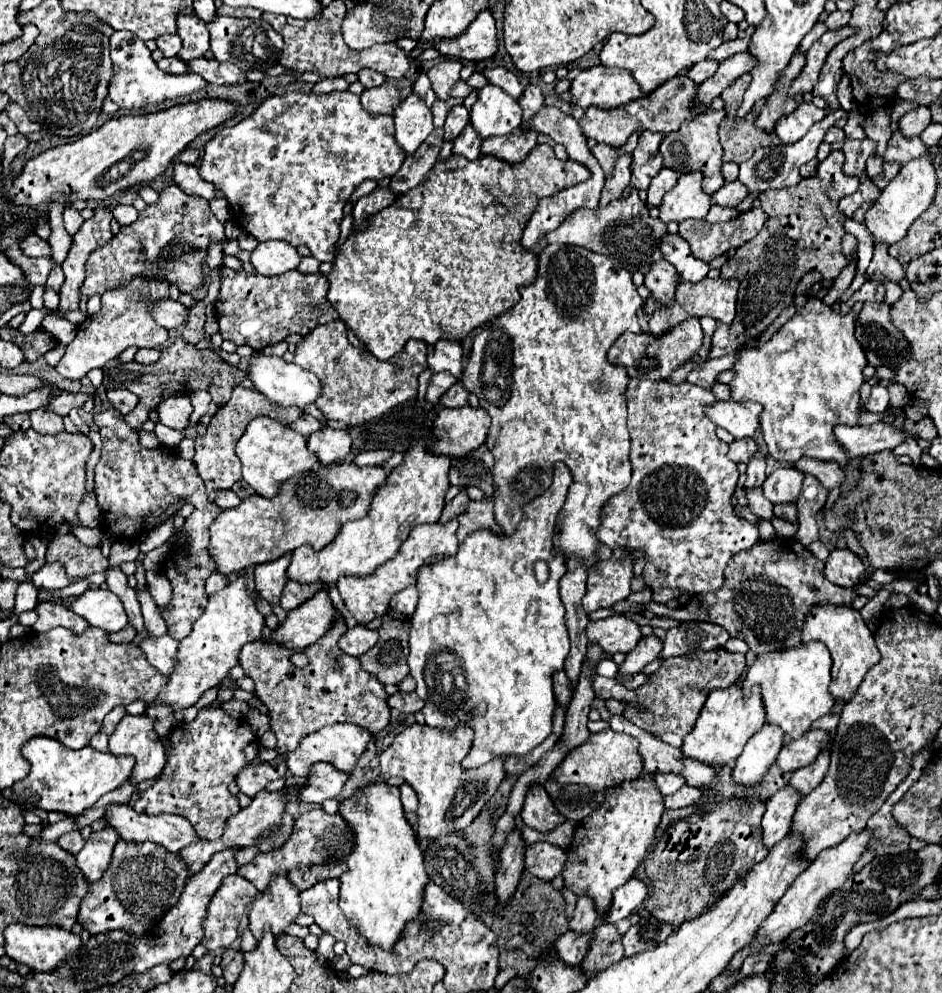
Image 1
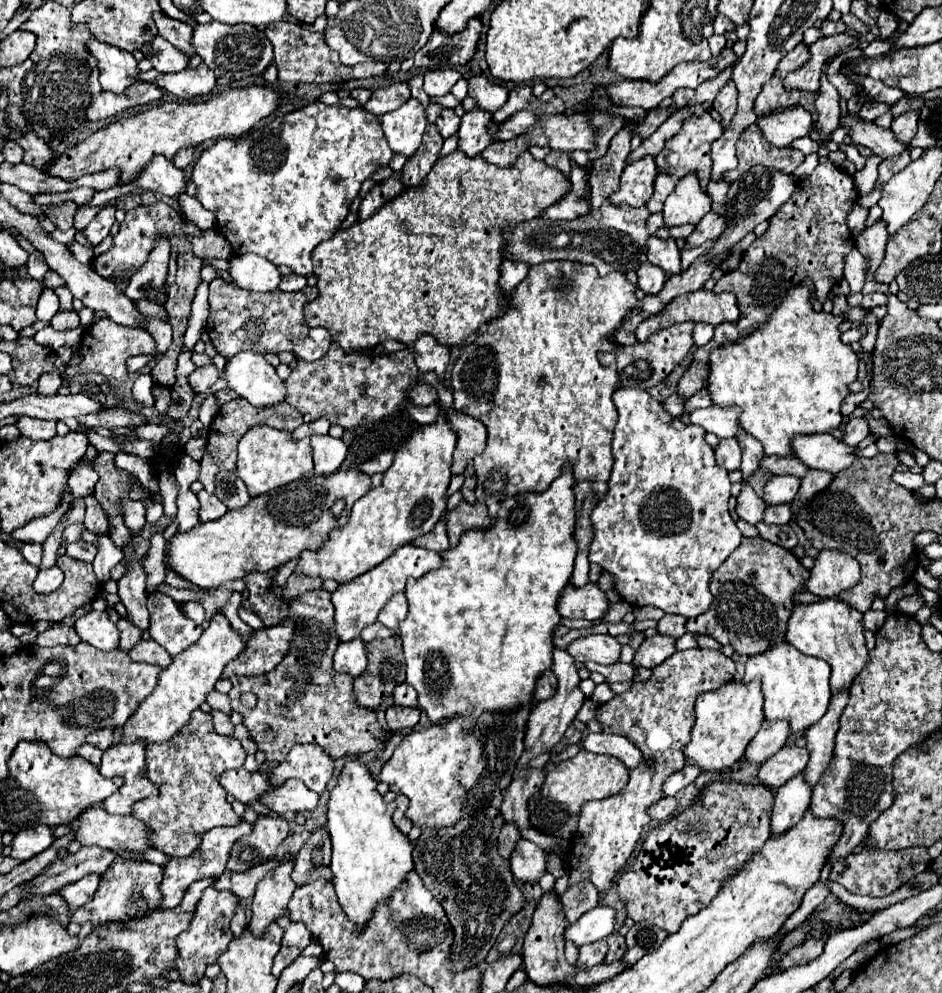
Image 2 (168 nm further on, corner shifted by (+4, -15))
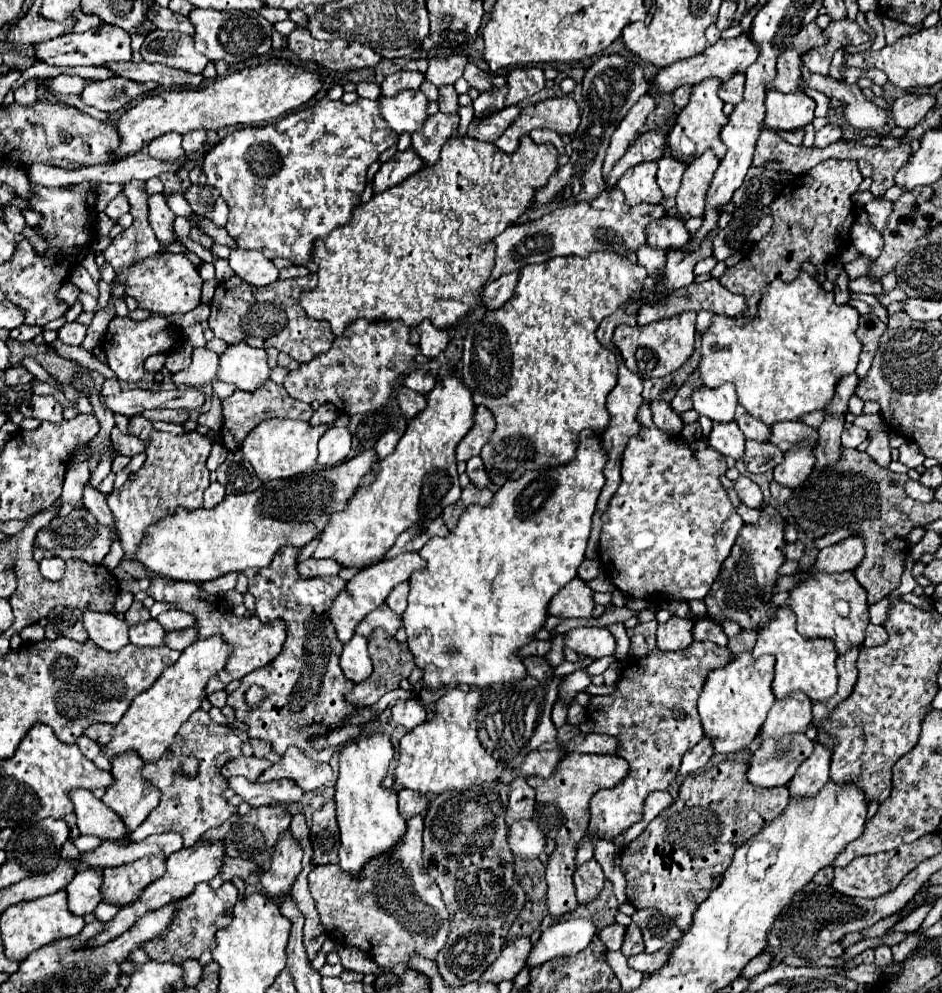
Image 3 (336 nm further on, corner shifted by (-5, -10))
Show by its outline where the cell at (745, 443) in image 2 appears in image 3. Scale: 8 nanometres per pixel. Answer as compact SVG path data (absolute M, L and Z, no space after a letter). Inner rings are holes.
M742 415L742 417L738 417L736 419L736 423L738 423L738 427L742 429L742 433L744 433L744 437L746 439L756 439L756 441L770 441L770 429L762 423L762 421L758 421L758 419L754 419L752 415Z

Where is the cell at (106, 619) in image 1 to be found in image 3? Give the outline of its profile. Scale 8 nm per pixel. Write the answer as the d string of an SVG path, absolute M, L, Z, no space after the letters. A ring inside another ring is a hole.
M84 613L84 629L88 637L106 651L120 651L128 645L128 623L114 613Z

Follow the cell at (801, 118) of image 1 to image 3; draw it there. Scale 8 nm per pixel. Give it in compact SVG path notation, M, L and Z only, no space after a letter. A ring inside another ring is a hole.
M768 91L766 95L766 117L764 125L776 131L804 129L814 119L816 103L806 93L778 93Z

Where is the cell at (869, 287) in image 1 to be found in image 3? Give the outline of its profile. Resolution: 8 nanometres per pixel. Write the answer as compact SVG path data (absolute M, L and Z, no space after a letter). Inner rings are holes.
M855 279L850 281L850 291L853 293L880 294L882 289L880 285L876 285L872 279Z

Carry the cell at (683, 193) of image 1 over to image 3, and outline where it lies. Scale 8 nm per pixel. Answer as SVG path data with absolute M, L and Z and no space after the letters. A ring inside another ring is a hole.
M704 151L686 167L680 191L676 193L676 209L680 215L700 217L706 207L706 191L718 169L718 159L712 151Z

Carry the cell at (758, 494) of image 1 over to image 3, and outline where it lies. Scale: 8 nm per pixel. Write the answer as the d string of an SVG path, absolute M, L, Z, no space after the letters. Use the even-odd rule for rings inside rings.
M740 477L740 479L736 481L736 493L738 493L738 497L742 499L742 503L744 503L746 507L760 509L760 507L764 505L760 487L758 487L754 481L750 481L748 477Z

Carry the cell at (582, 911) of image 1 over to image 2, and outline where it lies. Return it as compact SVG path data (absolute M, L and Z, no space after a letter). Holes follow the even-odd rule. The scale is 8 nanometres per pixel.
M577 882L565 890L565 894L561 896L561 902L565 906L567 920L573 922L573 920L579 920L587 910L597 906L599 892L589 882Z

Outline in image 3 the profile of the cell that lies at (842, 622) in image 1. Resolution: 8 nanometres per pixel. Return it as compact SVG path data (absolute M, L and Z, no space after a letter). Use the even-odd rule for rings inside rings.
M814 571L806 581L802 581L796 589L790 591L786 605L796 613L798 617L796 625L802 637L830 639L834 641L838 655L844 655L854 647L862 647L864 631L870 623L870 613L868 613L866 591L850 571L836 573L836 575Z

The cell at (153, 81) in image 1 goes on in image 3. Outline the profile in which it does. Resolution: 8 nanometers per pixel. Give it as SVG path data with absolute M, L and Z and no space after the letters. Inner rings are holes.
M100 25L96 29L90 29L86 33L66 33L60 37L54 37L46 43L40 43L34 53L38 59L42 59L48 65L54 67L66 67L66 65L108 65L108 63L120 63L120 61L132 61L132 47L130 47L130 35L114 25Z

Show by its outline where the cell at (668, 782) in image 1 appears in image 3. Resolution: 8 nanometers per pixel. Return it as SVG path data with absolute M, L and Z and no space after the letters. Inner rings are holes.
M702 739L692 751L688 751L682 757L682 765L680 765L680 775L682 777L690 777L692 773L698 773L706 767L706 763L710 761L710 757L714 755L712 745L708 739Z

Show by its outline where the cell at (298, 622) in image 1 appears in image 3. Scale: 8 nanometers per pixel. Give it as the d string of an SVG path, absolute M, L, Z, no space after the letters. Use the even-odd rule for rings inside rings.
M158 577L158 579L152 579L152 583L146 589L146 593L154 601L176 603L176 605L180 605L182 611L196 615L196 619L198 619L198 623L196 623L196 627L198 627L198 639L204 639L204 637L210 637L210 635L222 635L234 647L234 651L232 651L232 655L230 655L224 671L218 673L218 675L214 675L208 681L206 693L212 693L216 689L224 689L230 681L242 679L250 671L266 667L274 657L278 657L278 653L284 647L284 641L286 641L286 627L284 625L286 623L282 623L280 619L274 619L270 623L262 623L256 615L252 615L252 617L240 617L238 619L238 617L232 615L232 611L226 609L224 603L220 603L220 599L216 599L216 595L204 593L196 583L182 583L182 581L172 581L172 579Z

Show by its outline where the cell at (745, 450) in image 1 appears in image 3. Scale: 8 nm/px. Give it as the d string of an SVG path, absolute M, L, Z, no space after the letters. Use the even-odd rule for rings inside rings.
M732 421L732 423L714 423L708 441L716 451L720 451L728 457L742 459L742 455L744 455L746 439L744 439L740 427L736 425L736 421Z

